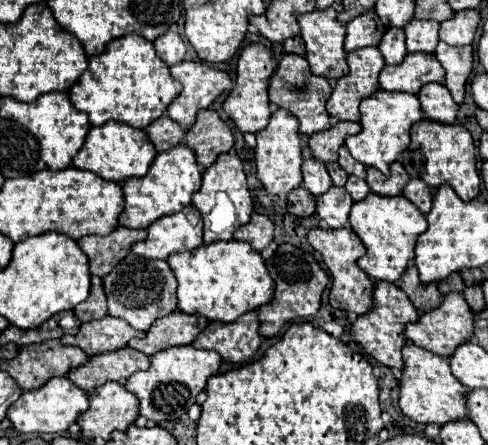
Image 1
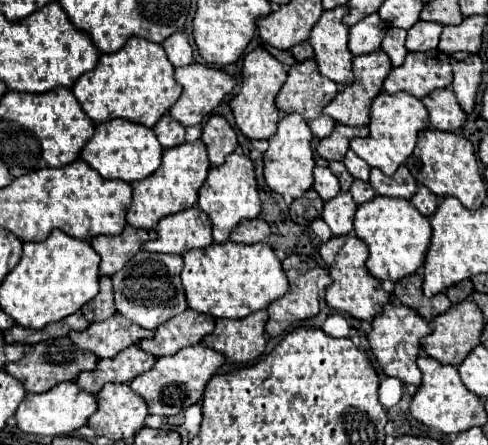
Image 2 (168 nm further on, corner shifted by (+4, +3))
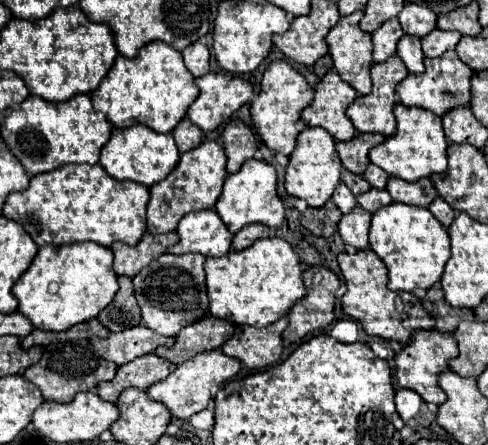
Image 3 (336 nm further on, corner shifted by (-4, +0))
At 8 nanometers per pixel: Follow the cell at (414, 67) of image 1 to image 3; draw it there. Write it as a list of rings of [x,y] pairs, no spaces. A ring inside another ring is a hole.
[[[454,50],[446,52],[440,58],[424,58],[426,70],[420,74],[408,74],[398,86],[396,94],[404,106],[420,106],[438,116],[456,108],[470,104],[470,76],[472,70],[458,58]]]

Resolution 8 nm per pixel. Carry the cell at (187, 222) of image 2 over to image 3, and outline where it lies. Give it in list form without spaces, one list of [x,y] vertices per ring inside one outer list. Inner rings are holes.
[[[207,209],[186,214],[178,228],[180,240],[168,248],[170,254],[188,254],[198,252],[204,256],[224,256],[230,248],[232,234],[216,214],[216,210]]]

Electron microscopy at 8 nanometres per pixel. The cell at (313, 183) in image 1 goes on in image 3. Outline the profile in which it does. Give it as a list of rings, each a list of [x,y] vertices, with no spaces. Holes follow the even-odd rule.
[[[340,182],[340,184],[336,186],[336,190],[334,190],[334,194],[332,194],[332,202],[340,208],[342,214],[350,212],[350,210],[356,206],[356,198],[354,198],[354,194],[350,192],[350,188],[348,188],[344,182]]]

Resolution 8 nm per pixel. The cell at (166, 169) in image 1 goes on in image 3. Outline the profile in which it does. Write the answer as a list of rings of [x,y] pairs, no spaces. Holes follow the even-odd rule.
[[[204,142],[198,148],[192,148],[180,156],[178,166],[166,176],[162,182],[150,188],[150,202],[146,212],[146,226],[152,234],[174,232],[180,218],[188,212],[214,208],[220,192],[222,182],[226,178],[226,154],[218,142]]]

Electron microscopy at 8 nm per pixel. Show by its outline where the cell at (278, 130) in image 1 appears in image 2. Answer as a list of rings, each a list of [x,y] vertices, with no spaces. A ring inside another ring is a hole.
[[[290,113],[278,123],[278,133],[270,137],[270,147],[264,155],[264,179],[266,185],[280,195],[292,195],[298,199],[302,193],[312,189],[312,169],[316,167],[314,151],[312,151],[312,131],[308,129],[308,121],[304,117]]]

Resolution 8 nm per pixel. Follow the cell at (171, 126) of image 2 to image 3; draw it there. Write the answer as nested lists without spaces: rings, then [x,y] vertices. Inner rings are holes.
[[[188,118],[180,120],[180,124],[174,128],[172,136],[174,136],[176,146],[178,146],[180,152],[188,152],[202,142],[202,130],[196,128]]]

